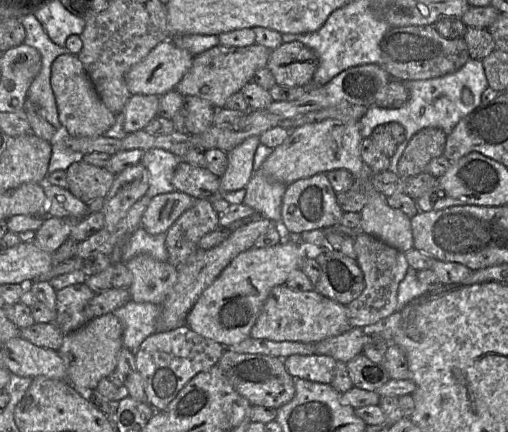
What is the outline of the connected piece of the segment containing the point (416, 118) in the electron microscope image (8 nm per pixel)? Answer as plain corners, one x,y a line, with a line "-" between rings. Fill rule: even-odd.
469,59
465,65
455,73
439,78
426,80
405,80
403,84
408,89
408,102
398,109
386,109
378,105
368,106
365,115
359,121
363,138
371,137
375,127
381,124
397,122
405,128
405,139
397,145
394,155
390,158
389,171
396,173
397,165
410,139
424,128
440,128
447,135
455,128
458,122
482,104
482,93
489,87
484,72
482,60
-
464,88
470,90
473,101
464,103
461,99

